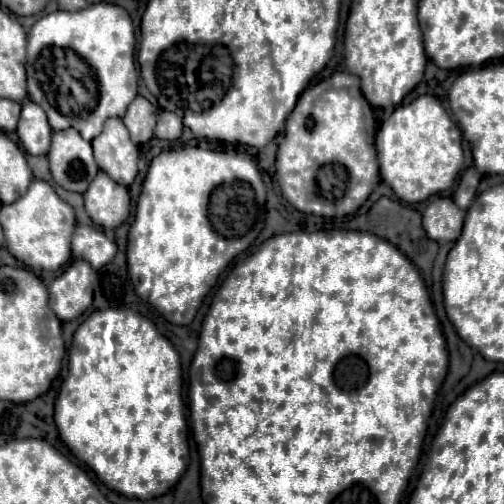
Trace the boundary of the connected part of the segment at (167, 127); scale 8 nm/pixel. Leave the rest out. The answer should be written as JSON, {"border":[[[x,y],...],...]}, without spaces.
{"border":[[[169,111],[159,113],[159,121],[157,121],[157,127],[155,127],[155,137],[175,141],[175,139],[181,137],[181,131],[183,131],[181,117],[177,117],[175,113],[169,113]]]}

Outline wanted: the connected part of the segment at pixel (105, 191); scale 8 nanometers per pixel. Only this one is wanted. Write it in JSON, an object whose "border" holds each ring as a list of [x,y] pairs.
{"border":[[[99,171],[85,191],[85,209],[103,229],[117,229],[129,217],[129,191],[117,185],[107,173]]]}

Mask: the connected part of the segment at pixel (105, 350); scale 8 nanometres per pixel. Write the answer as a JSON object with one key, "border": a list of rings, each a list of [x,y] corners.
{"border":[[[133,309],[93,311],[73,335],[69,347],[69,375],[55,403],[55,425],[65,445],[77,459],[89,465],[97,479],[109,489],[135,499],[153,499],[167,493],[187,469],[187,455],[177,451],[181,433],[187,427],[181,401],[179,353],[171,341],[155,329],[153,321]]]}

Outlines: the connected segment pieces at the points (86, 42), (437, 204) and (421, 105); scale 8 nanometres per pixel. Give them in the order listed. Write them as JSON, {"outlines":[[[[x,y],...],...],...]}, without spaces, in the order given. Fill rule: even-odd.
{"outlines":[[[[101,1],[101,3],[95,3],[95,5],[89,5],[89,7],[85,7],[85,9],[81,9],[81,11],[73,11],[73,13],[69,13],[69,11],[55,11],[55,13],[49,13],[49,15],[43,15],[43,17],[41,17],[41,19],[39,19],[39,21],[37,21],[37,23],[35,23],[33,27],[31,27],[31,31],[29,31],[29,35],[27,35],[27,53],[29,53],[29,57],[33,57],[33,59],[29,59],[29,65],[27,65],[27,73],[29,73],[29,77],[27,77],[27,89],[29,89],[29,97],[31,97],[31,99],[33,99],[35,103],[39,103],[39,105],[41,105],[41,107],[43,107],[43,109],[47,111],[47,117],[49,117],[49,123],[51,123],[51,127],[53,127],[53,129],[67,129],[67,127],[75,127],[75,129],[77,129],[77,131],[81,133],[81,137],[85,137],[87,141],[91,141],[93,137],[97,137],[97,135],[101,133],[101,127],[103,127],[103,123],[105,123],[105,119],[109,119],[109,117],[123,117],[123,113],[125,113],[125,109],[129,107],[129,103],[131,103],[131,101],[135,99],[135,95],[137,95],[137,81],[139,81],[139,75],[137,75],[137,67],[135,67],[135,57],[133,57],[133,55],[135,55],[135,29],[133,29],[133,23],[131,23],[131,17],[129,17],[129,13],[127,13],[127,11],[123,9],[123,7],[119,7],[119,5],[113,5],[113,3],[107,3],[107,1]],[[45,47],[61,47],[61,49],[73,49],[73,51],[75,51],[75,53],[77,53],[79,57],[83,57],[83,59],[85,59],[85,61],[87,61],[87,63],[89,63],[89,65],[91,65],[91,67],[95,69],[95,75],[99,75],[99,79],[97,79],[97,81],[99,81],[99,103],[97,103],[97,107],[95,107],[95,111],[89,111],[89,113],[85,113],[85,109],[83,109],[83,111],[81,111],[81,115],[71,115],[69,111],[67,111],[67,113],[59,113],[59,111],[57,111],[57,107],[51,107],[51,105],[47,105],[47,107],[43,107],[43,93],[45,93],[45,91],[41,89],[41,83],[43,83],[43,81],[51,81],[51,79],[53,79],[53,75],[55,75],[55,69],[49,69],[49,65],[45,65],[47,69],[45,69],[43,65],[39,65],[39,67],[37,67],[37,61],[35,61],[35,57],[39,57],[39,53],[41,53],[41,49],[45,49]]],[[[451,197],[433,199],[423,213],[423,229],[435,241],[455,241],[463,229],[465,211]]],[[[421,95],[415,101],[397,107],[393,115],[381,122],[375,147],[381,179],[407,203],[419,203],[449,189],[463,167],[461,131],[433,95]]]]}

